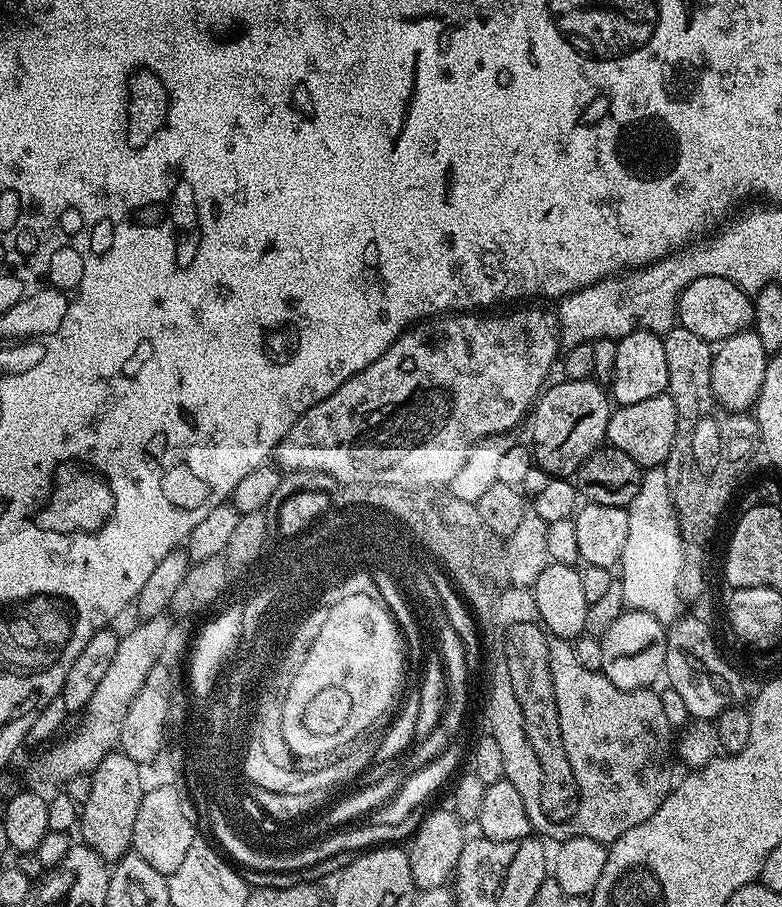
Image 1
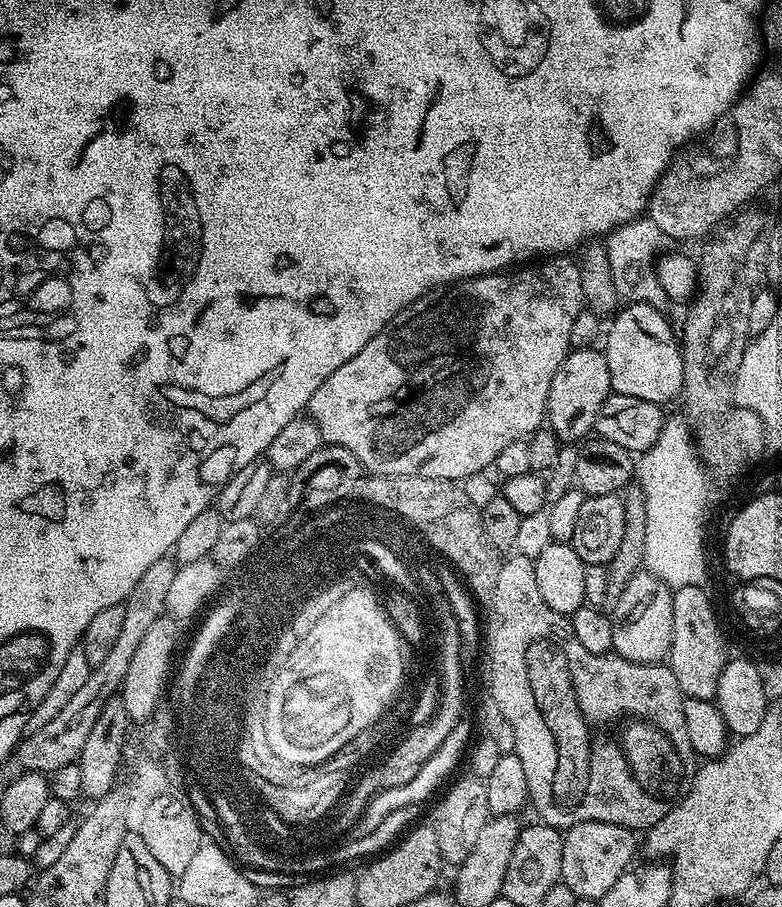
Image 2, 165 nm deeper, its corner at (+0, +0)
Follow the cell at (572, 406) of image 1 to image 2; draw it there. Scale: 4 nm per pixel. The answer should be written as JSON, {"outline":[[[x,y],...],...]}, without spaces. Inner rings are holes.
{"outline":[[[596,346],[572,348],[562,366],[558,366],[554,382],[550,382],[547,427],[560,439],[561,445],[568,446],[580,439],[583,441],[595,429],[598,410],[602,410],[602,402],[606,402],[611,392],[610,366],[606,366],[603,351]]]}

